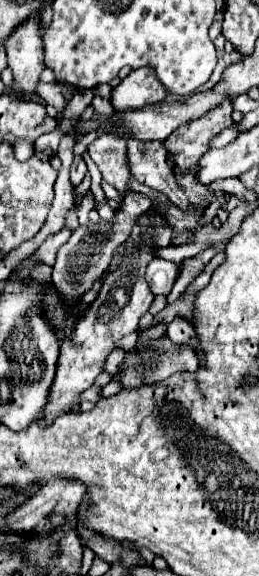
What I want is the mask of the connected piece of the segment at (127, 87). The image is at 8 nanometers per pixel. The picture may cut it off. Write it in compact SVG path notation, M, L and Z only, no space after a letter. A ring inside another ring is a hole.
M141 67L129 73L115 89L111 95L111 105L117 113L123 111L137 111L147 105L161 103L165 99L167 91L161 87L159 79L155 77L151 67Z

